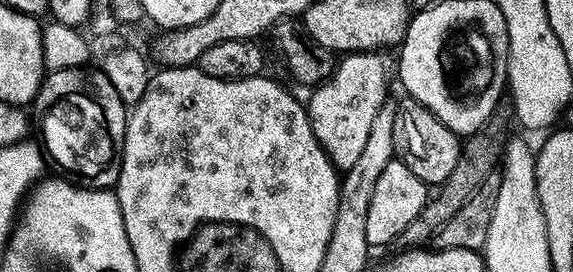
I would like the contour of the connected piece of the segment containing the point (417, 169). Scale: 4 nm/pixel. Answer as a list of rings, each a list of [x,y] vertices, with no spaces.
[[[405,97],[404,103],[396,106],[394,116],[394,155],[418,180],[422,180],[429,187],[439,187],[441,182],[454,172],[454,164],[458,164],[461,139],[434,116],[434,112],[427,110],[421,102]]]

